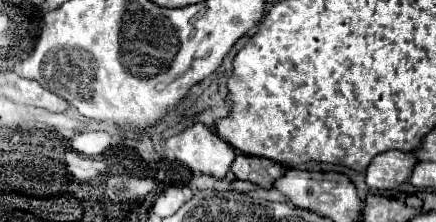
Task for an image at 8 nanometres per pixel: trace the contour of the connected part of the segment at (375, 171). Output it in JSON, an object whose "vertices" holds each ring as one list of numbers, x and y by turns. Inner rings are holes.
{"vertices":[[389,150,377,154,367,168,367,186,371,190,395,190,409,180,417,158,413,152],[375,178,375,180,373,180]]}

